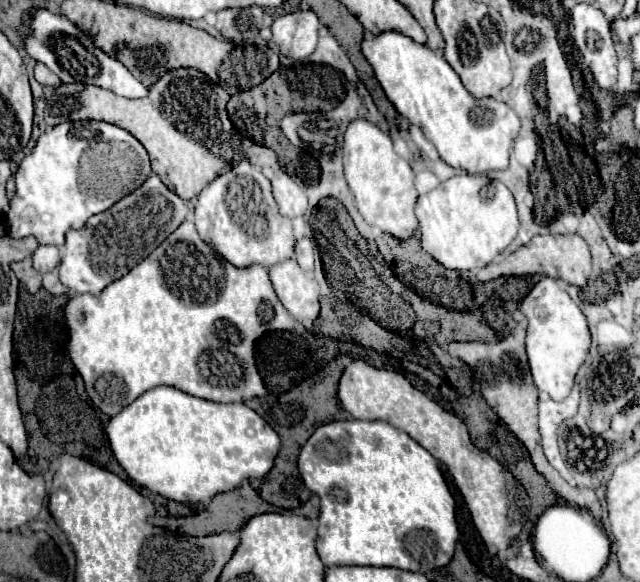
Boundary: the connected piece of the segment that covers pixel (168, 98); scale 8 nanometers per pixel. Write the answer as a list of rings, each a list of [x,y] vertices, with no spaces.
[[[177,68],[151,84],[149,96],[141,100],[129,100],[91,84],[61,84],[45,102],[45,122],[55,126],[67,120],[105,120],[131,132],[145,146],[153,172],[183,200],[191,200],[199,196],[211,180],[245,158],[255,166],[271,166],[277,162],[273,150],[247,144],[239,136],[227,118],[227,100],[229,94],[203,72]]]

